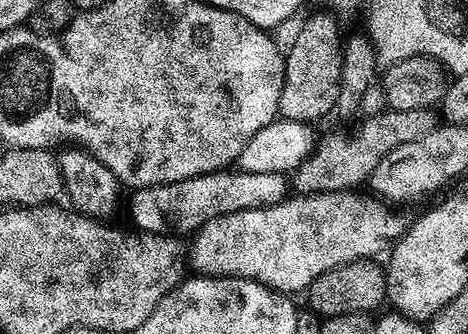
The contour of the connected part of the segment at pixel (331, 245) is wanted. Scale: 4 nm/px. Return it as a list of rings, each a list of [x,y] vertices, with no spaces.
[[[331,190],[329,194],[289,196],[278,204],[267,206],[265,210],[243,210],[211,218],[191,235],[192,247],[189,250],[187,247],[187,261],[188,258],[192,261],[196,269],[193,271],[200,276],[245,278],[269,286],[271,290],[279,290],[281,294],[296,296],[299,290],[300,293],[307,291],[308,286],[314,284],[322,272],[330,272],[330,268],[338,268],[359,258],[375,259],[380,256],[376,254],[383,255],[390,243],[404,233],[406,221],[402,215],[392,211],[395,209],[387,201],[371,193],[360,193],[364,192]]]

